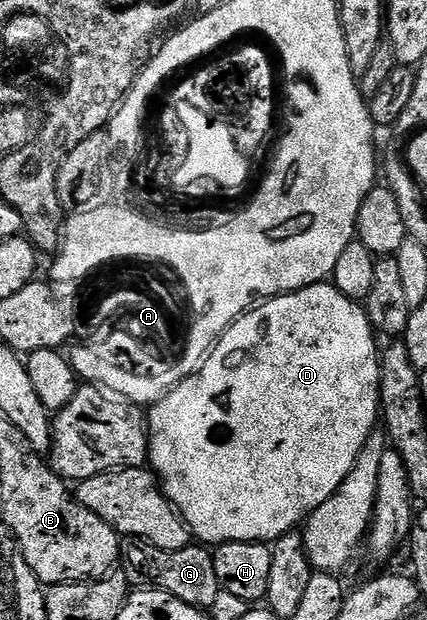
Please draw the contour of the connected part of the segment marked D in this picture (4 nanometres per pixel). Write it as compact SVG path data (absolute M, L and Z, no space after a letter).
M333 282L317 283L299 291L289 291L287 295L267 298L246 314L241 315L218 338L218 344L210 351L194 374L185 376L178 387L174 387L164 398L149 408L149 466L162 492L166 494L171 505L178 510L195 540L206 545L232 541L273 544L274 540L295 530L299 525L305 524L308 516L316 509L320 509L320 505L324 505L324 501L328 501L328 497L332 497L336 489L340 489L344 477L352 473L352 465L356 465L356 457L360 457L368 437L380 423L378 401L380 343L377 341L379 342L376 332L370 325L369 317L366 316L365 306L361 302L344 297L344 293L334 288Z

